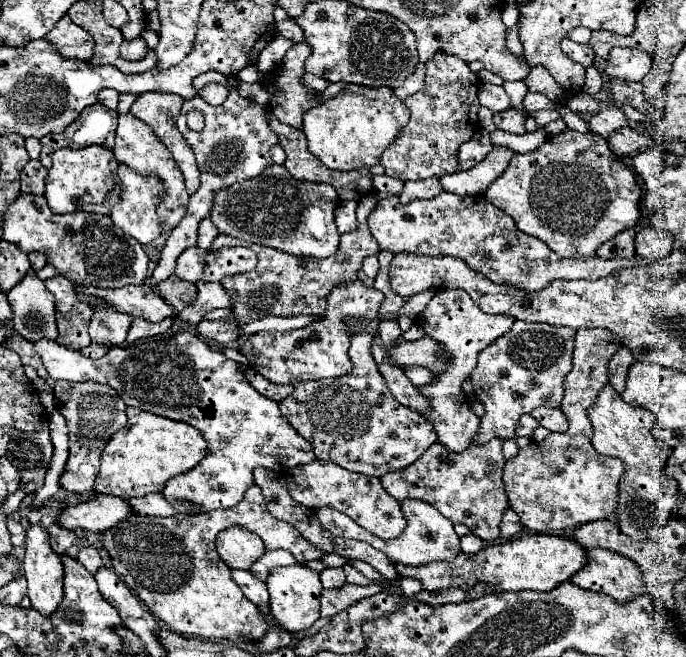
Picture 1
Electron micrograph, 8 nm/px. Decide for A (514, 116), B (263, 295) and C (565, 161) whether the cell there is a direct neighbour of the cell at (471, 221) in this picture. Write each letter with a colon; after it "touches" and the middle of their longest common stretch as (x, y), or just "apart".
A: apart
B: touches (369, 226)
C: touches (533, 235)

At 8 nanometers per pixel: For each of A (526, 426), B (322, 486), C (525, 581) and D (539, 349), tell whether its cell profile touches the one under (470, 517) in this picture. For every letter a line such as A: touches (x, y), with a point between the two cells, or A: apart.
A: apart
B: touches (386, 491)
C: touches (494, 541)
D: touches (486, 441)

